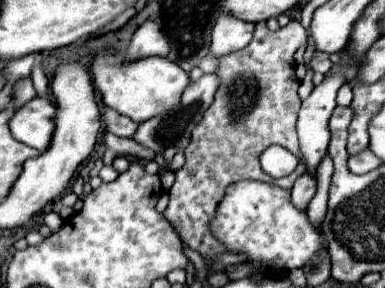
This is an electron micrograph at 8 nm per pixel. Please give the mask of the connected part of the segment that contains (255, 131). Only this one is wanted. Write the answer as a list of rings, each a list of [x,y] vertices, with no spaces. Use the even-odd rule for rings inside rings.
[[[291,20],[285,28],[271,32],[265,22],[255,24],[255,34],[251,42],[233,54],[227,54],[219,60],[217,76],[221,80],[215,94],[215,102],[203,114],[199,126],[191,134],[191,142],[185,150],[185,164],[175,172],[175,182],[169,190],[169,206],[163,216],[179,234],[181,242],[197,250],[203,258],[225,252],[209,232],[209,220],[215,216],[217,204],[225,194],[225,188],[239,180],[261,180],[277,184],[291,190],[297,176],[305,172],[299,140],[297,140],[297,112],[301,98],[297,94],[299,80],[295,76],[293,54],[299,46],[305,46],[307,36],[299,22]],[[233,102],[251,102],[249,110],[239,114]],[[279,144],[293,152],[299,158],[299,164],[293,174],[285,178],[271,178],[261,170],[259,154],[271,146]]]

